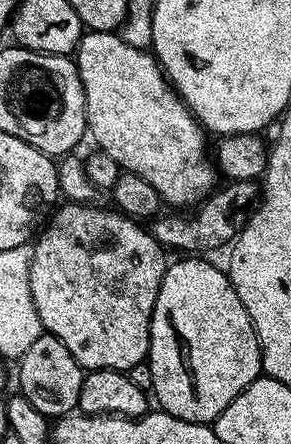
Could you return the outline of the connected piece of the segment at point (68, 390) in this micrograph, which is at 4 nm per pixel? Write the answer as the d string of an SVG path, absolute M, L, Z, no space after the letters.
M43 333L40 337L36 337L28 353L24 353L24 357L17 360L16 367L18 367L18 383L22 386L19 387L20 393L40 414L47 417L61 417L71 414L77 408L84 369L78 364L76 357L68 353L64 341L60 341L55 335Z

